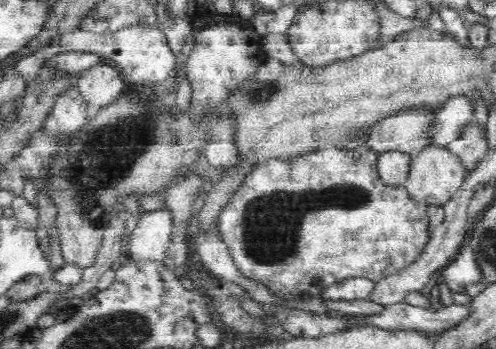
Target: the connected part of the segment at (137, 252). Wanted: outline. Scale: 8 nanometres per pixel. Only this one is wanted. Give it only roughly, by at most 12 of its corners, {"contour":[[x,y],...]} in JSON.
{"contour":[[173,210],[147,213],[131,232],[129,255],[165,259]]}

